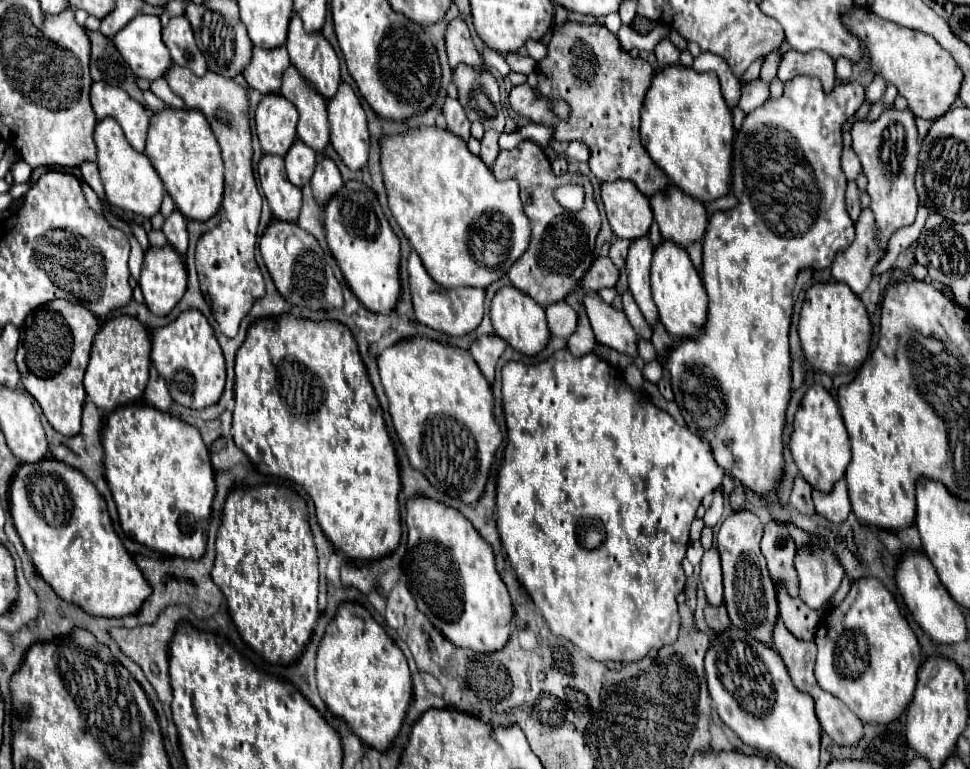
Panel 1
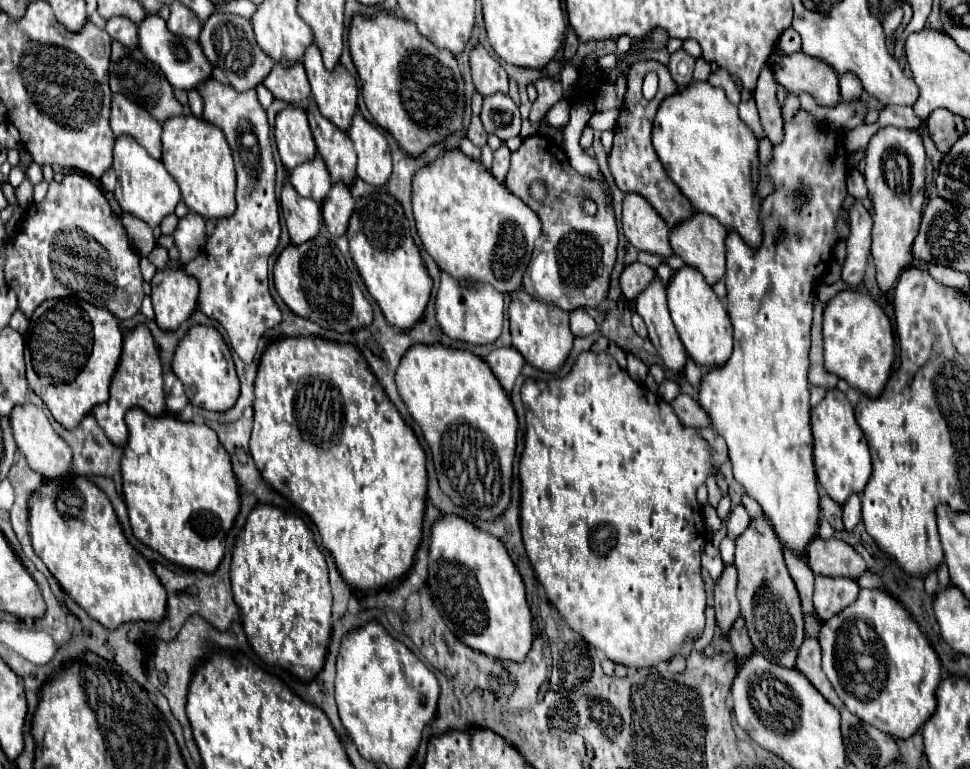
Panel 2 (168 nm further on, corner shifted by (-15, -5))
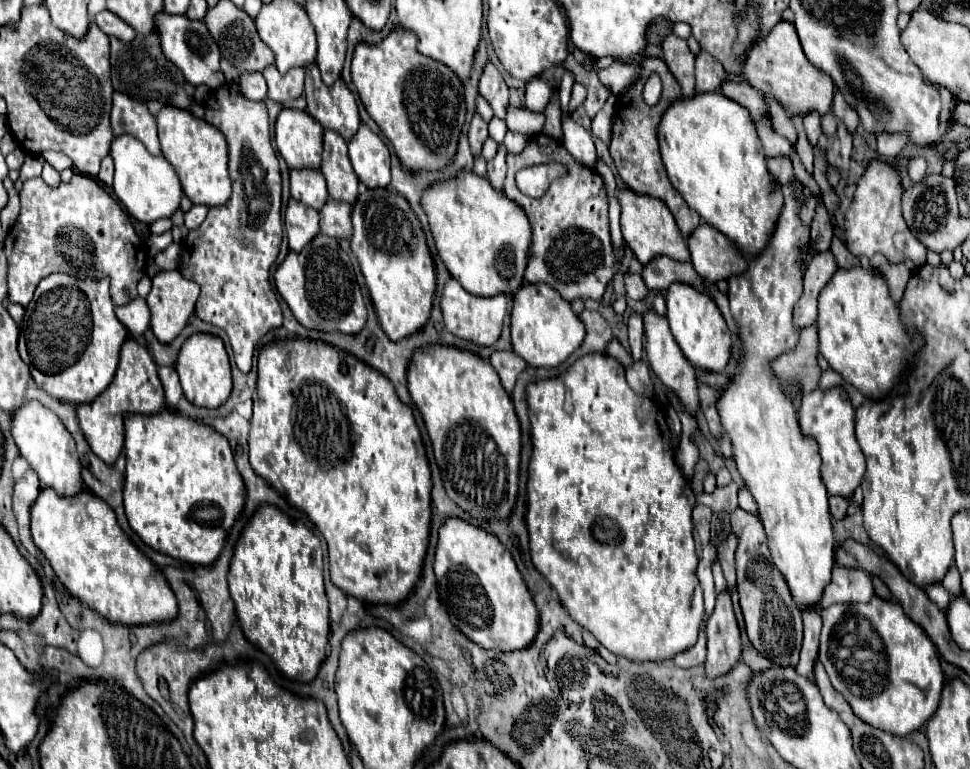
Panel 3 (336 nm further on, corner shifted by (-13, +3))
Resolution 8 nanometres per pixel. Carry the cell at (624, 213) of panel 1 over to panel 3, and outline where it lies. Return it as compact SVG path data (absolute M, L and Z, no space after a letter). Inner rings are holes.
M632 189L618 191L618 199L622 205L620 225L622 225L624 241L634 251L634 255L640 259L642 265L646 265L656 255L666 255L676 261L690 261L686 239L678 231L670 209L662 201L658 201L656 197L650 197L650 195L640 195Z

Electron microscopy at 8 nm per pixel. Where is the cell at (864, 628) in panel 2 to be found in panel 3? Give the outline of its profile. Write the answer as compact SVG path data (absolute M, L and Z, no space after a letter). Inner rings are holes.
M878 595L864 605L830 605L820 615L822 637L818 659L854 713L862 721L898 737L922 729L926 719L934 715L944 685L938 651L926 631L904 615L898 601L886 601Z

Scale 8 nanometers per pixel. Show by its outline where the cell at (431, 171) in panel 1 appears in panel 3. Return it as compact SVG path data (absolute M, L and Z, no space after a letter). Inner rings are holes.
M462 169L458 175L430 185L422 193L422 209L428 215L440 259L466 291L490 297L514 293L524 281L530 247L530 223L524 209L496 191L486 177Z

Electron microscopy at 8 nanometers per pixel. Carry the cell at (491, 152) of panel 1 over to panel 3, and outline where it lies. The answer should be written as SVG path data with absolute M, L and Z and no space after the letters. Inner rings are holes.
M500 145L496 157L488 163L488 179L496 189L502 189L506 179L506 155L508 155L506 145Z

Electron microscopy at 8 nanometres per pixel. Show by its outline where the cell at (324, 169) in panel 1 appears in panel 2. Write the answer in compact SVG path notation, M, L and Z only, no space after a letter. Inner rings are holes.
M344 183L332 185L322 203L322 217L326 229L332 235L344 235L352 211L354 211L354 199L350 195L350 189Z

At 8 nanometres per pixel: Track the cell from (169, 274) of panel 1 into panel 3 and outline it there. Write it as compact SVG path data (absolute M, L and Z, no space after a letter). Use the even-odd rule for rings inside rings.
M160 271L154 279L152 279L152 291L146 297L152 319L150 319L150 329L154 331L154 335L162 341L162 343L170 343L186 325L190 313L196 307L196 299L200 295L200 287L194 281L188 281L186 277L182 277L180 271Z

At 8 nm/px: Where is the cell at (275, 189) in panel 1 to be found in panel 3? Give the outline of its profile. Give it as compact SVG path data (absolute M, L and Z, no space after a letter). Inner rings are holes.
M290 199L284 213L284 225L290 249L300 251L310 241L310 237L318 233L318 211L298 203L296 199Z

